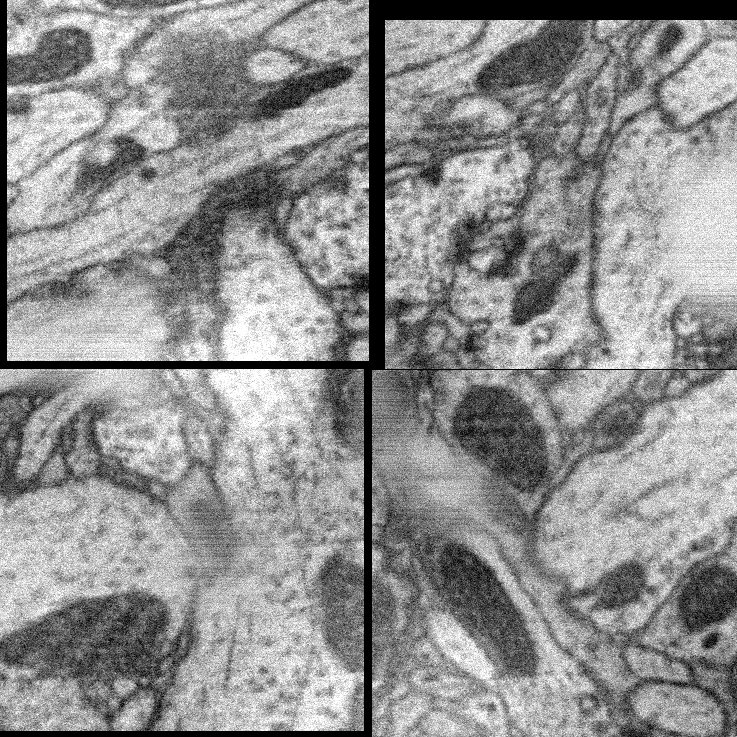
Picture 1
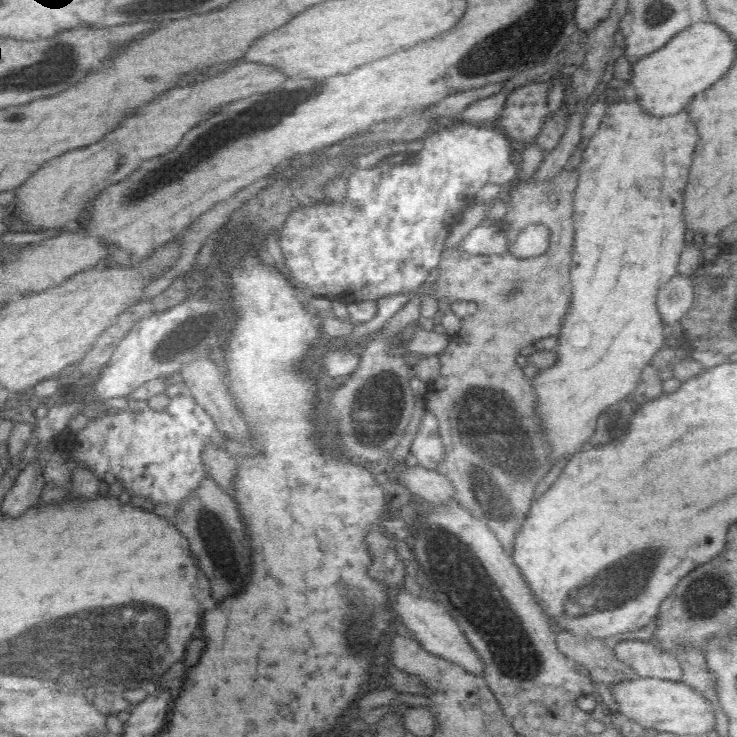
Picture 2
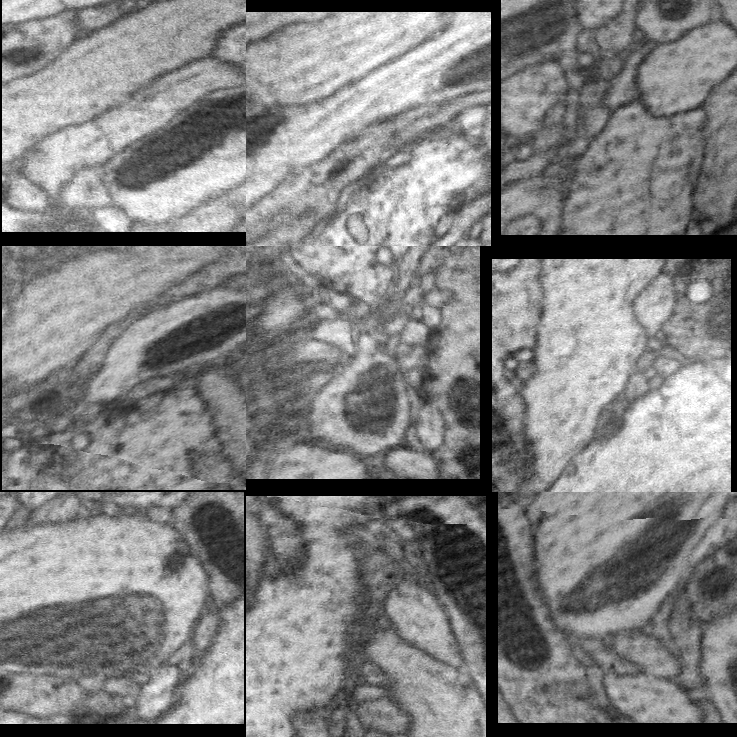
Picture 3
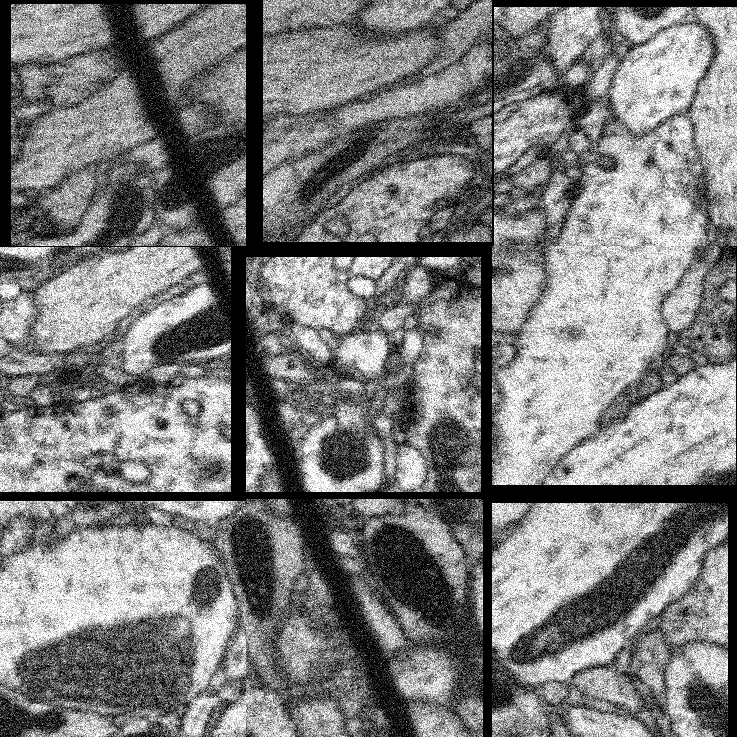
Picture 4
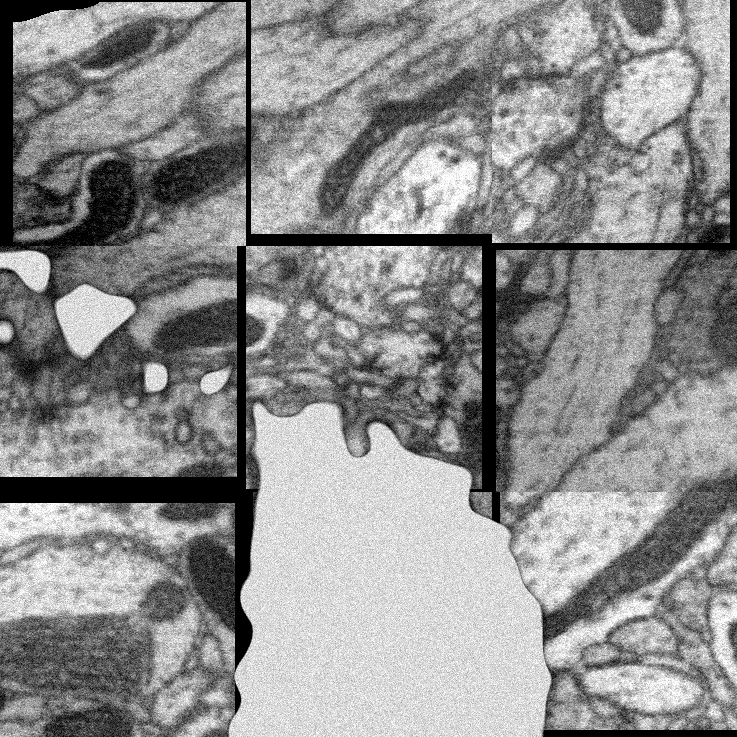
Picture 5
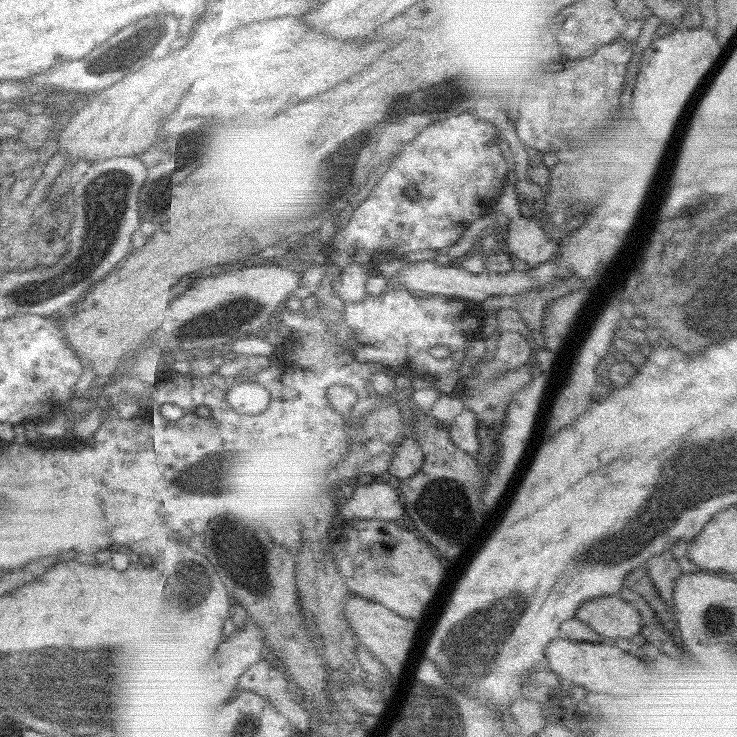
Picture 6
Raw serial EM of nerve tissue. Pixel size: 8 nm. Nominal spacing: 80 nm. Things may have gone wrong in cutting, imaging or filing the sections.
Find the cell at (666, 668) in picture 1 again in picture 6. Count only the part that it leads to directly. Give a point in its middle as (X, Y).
(611, 618)

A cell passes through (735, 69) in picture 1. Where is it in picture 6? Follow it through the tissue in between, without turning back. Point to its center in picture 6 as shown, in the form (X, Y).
(679, 73)

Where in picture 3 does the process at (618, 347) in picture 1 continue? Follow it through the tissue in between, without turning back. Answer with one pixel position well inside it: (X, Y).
(629, 216)

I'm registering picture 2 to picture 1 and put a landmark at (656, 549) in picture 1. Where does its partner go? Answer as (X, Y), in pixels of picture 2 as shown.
(653, 548)

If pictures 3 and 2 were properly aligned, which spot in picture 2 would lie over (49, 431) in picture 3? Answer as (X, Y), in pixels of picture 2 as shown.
(80, 415)

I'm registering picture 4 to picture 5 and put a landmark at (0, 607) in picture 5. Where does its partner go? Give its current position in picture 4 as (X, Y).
(55, 616)

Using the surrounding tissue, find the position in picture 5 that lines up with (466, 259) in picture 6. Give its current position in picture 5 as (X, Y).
(435, 292)

